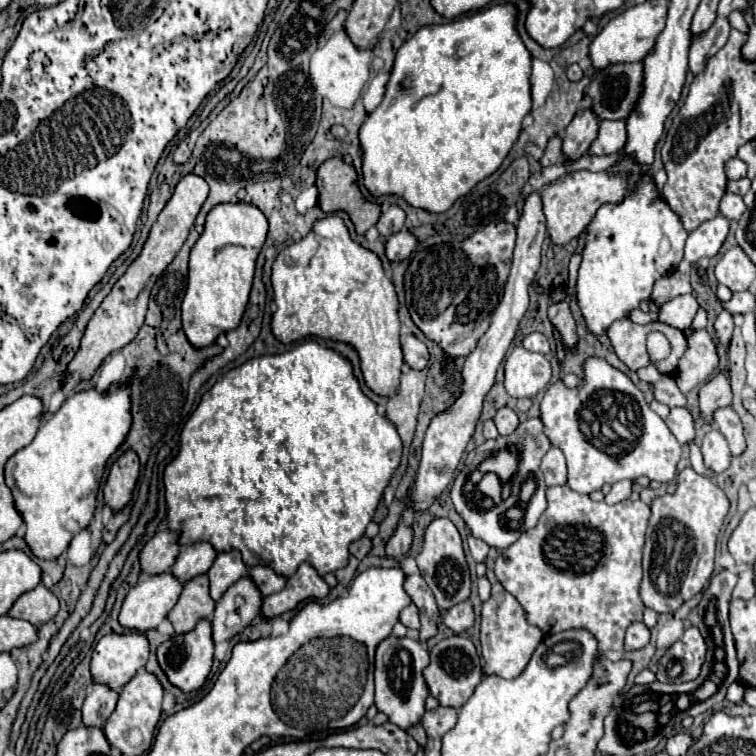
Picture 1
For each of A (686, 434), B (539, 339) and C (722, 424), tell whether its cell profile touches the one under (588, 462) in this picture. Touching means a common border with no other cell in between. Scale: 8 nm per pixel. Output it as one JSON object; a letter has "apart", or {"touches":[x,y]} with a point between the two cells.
{"A":{"touches":[671,432]},"B":"apart","C":"apart"}

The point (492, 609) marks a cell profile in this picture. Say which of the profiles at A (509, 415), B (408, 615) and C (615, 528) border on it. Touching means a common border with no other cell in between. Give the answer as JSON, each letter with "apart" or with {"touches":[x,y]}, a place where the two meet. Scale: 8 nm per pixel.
{"A":"apart","B":"apart","C":{"touches":[521,607]}}

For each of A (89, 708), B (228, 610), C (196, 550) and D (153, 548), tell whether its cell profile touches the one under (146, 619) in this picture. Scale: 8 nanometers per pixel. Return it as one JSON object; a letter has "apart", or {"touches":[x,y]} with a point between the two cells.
{"A":"apart","B":"apart","C":{"touches":[175,578]},"D":{"touches":[156,573]}}

